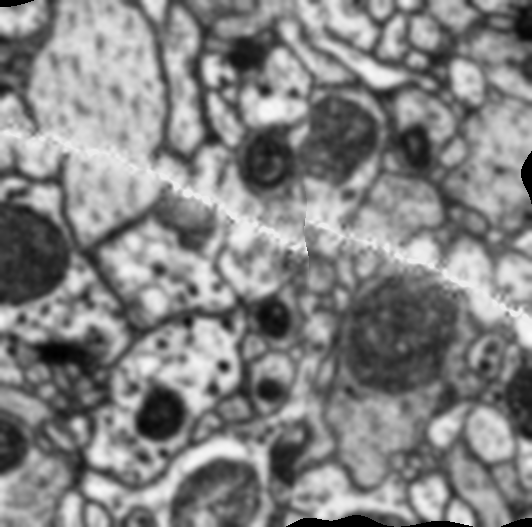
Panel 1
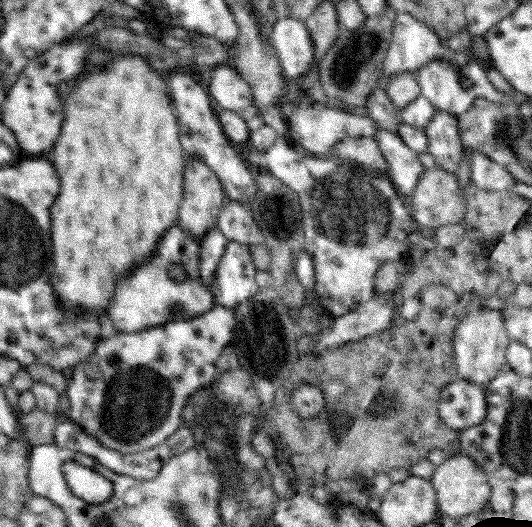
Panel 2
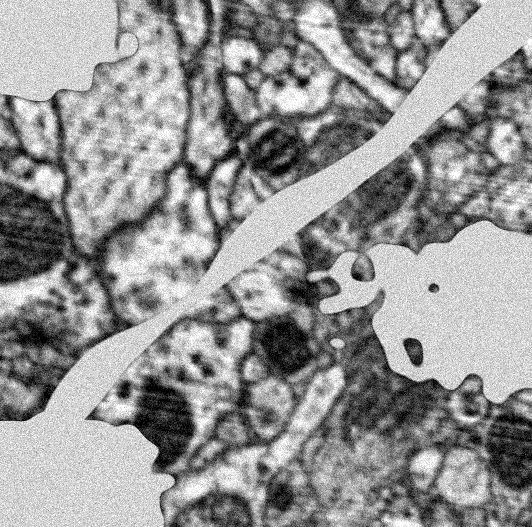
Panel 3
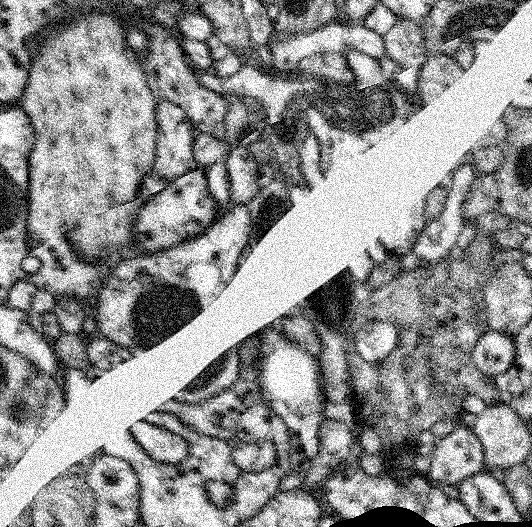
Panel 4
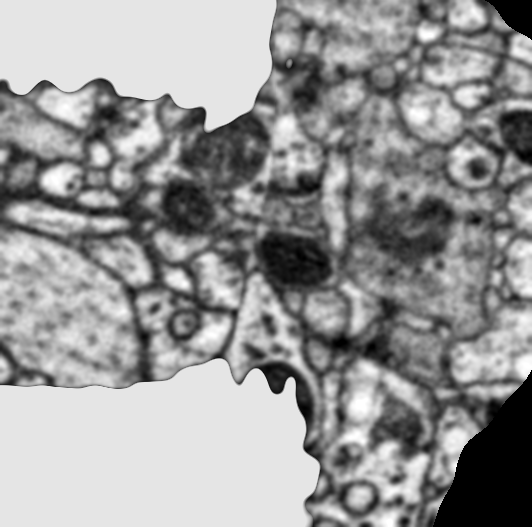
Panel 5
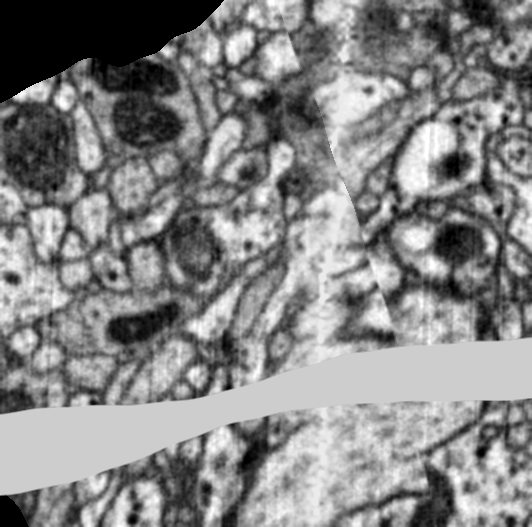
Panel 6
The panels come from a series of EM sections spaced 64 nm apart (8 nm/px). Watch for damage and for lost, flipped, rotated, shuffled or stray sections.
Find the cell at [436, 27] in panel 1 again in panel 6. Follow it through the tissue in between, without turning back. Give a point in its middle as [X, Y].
[90, 214]

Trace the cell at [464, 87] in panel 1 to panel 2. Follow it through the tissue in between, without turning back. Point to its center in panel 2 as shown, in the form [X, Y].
[488, 175]

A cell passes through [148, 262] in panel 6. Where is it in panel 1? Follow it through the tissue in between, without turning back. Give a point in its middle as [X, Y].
[327, 72]

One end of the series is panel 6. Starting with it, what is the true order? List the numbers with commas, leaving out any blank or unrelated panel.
6, 4, 2, 5, 3, 1

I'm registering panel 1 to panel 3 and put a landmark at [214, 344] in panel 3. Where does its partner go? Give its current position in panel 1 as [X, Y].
[214, 330]

